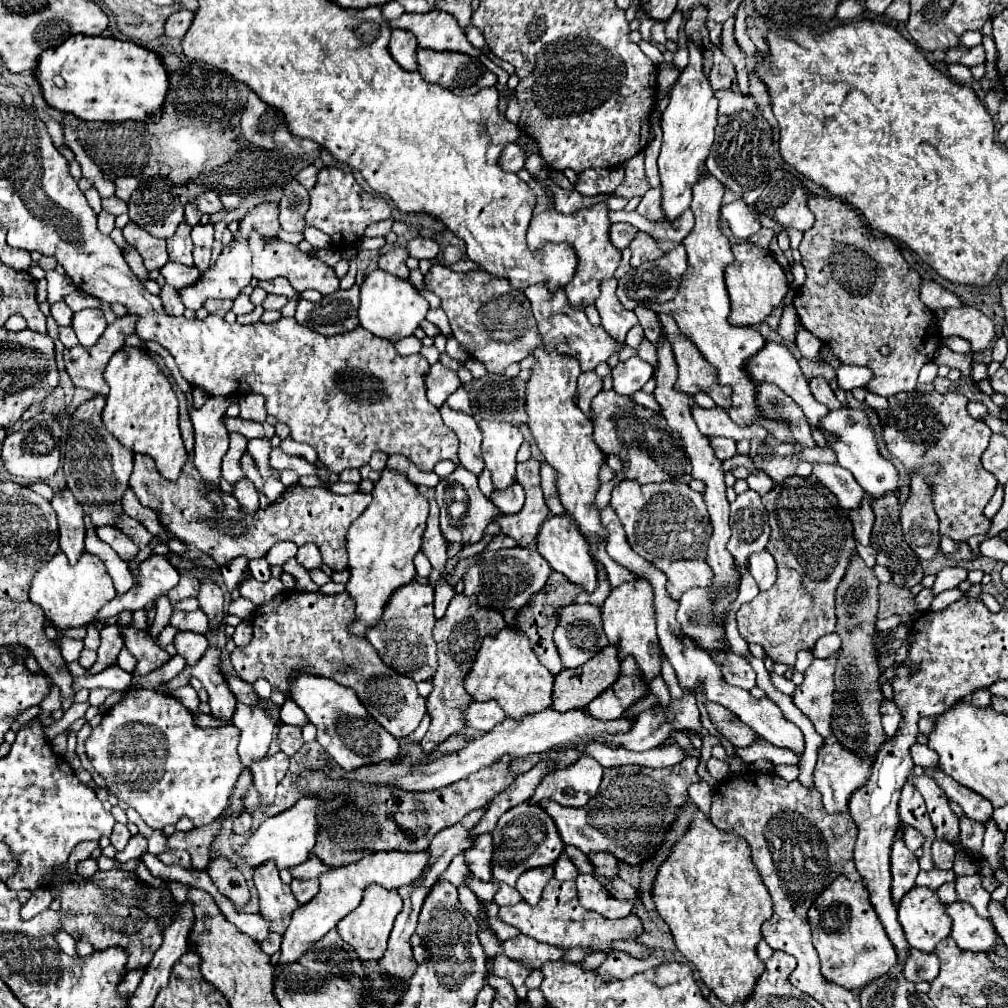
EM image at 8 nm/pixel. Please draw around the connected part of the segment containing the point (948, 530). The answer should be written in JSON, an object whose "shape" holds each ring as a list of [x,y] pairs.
{"shape":[[[858,387],[852,391],[852,395],[858,399],[858,401],[864,401],[866,405],[878,409],[878,417],[884,425],[884,439],[886,439],[886,445],[888,445],[888,451],[898,457],[908,469],[916,469],[920,465],[926,465],[926,463],[942,463],[942,471],[930,479],[930,483],[934,485],[934,511],[936,515],[940,517],[940,533],[942,535],[948,535],[956,541],[966,541],[968,537],[972,535],[986,535],[992,527],[992,519],[988,519],[984,515],[984,507],[986,503],[990,501],[990,497],[994,495],[996,491],[996,485],[998,481],[994,481],[994,477],[990,477],[990,473],[982,467],[982,453],[986,451],[986,445],[988,445],[988,439],[992,435],[990,427],[980,421],[980,419],[972,419],[966,411],[966,403],[968,399],[964,395],[958,395],[958,393],[950,393],[950,395],[940,395],[940,393],[910,393],[910,401],[906,401],[904,405],[908,407],[910,405],[910,411],[890,411],[890,403],[888,399],[884,397],[878,397],[874,393],[870,393],[868,389],[864,387]]]}

